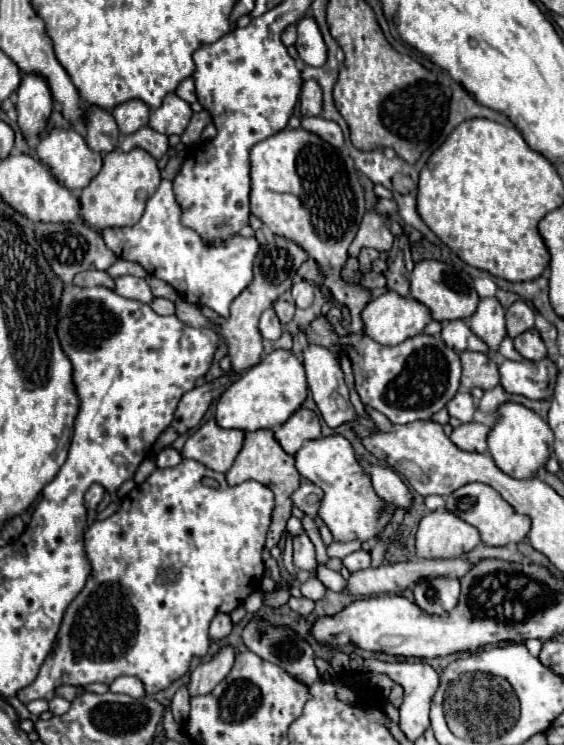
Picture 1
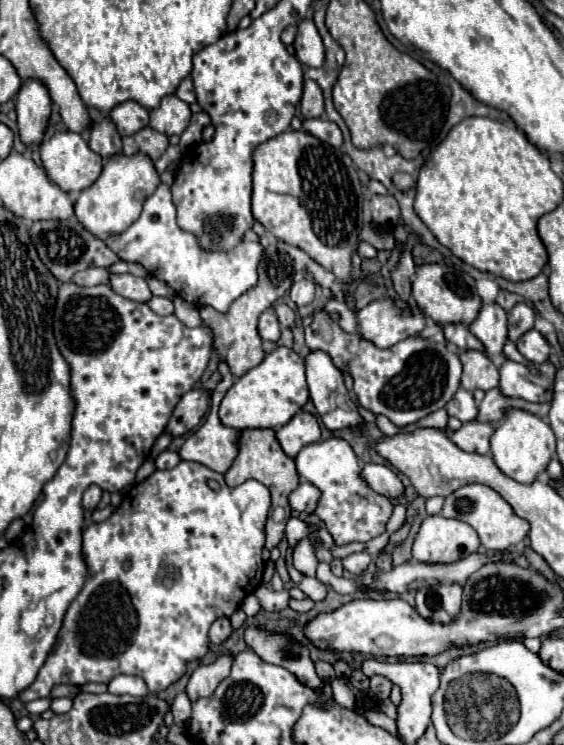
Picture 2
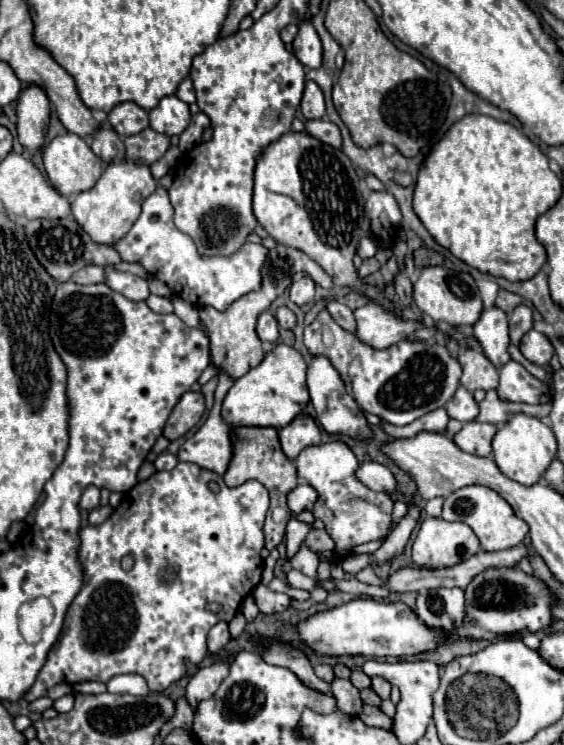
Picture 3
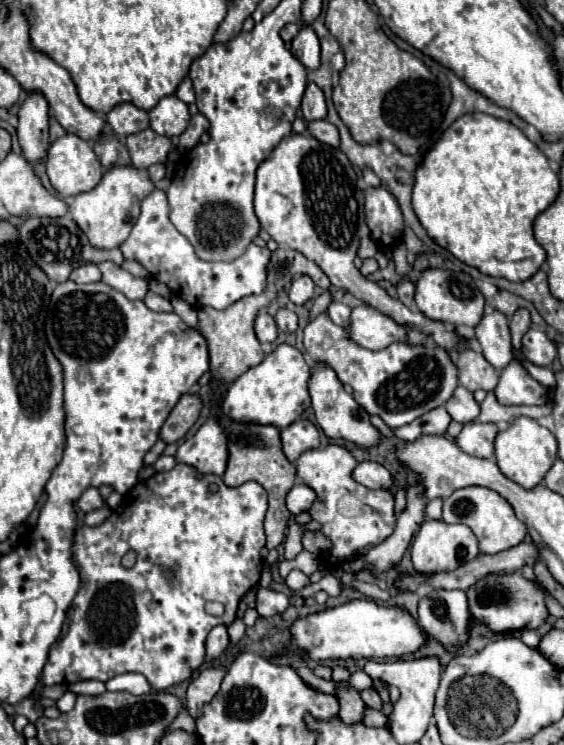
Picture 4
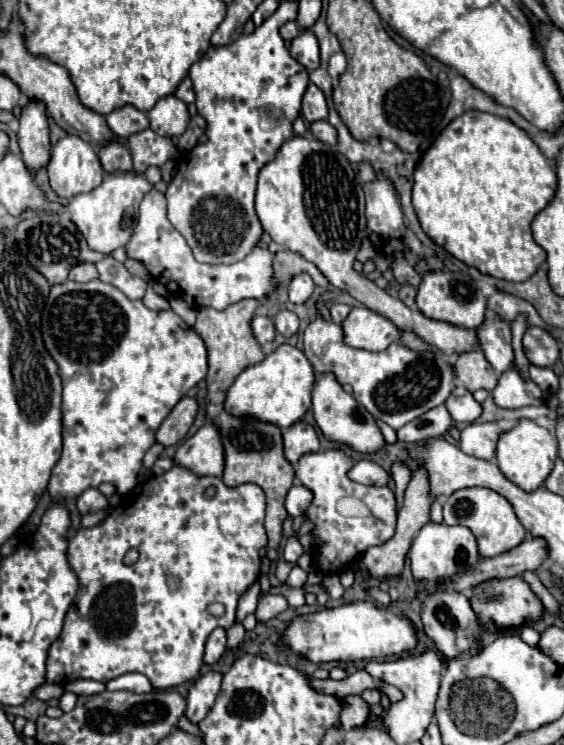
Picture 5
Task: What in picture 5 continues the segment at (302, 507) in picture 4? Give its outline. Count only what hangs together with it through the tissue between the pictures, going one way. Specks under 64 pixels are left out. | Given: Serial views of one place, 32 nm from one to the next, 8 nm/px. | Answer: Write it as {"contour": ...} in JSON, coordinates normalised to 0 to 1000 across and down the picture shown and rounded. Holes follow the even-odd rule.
{"contour":[[[521,650],[507,663],[504,679],[507,679],[511,693],[525,695],[525,693],[539,690],[539,685],[550,679],[550,674],[553,674],[553,660],[546,655],[539,655],[535,650]]]}

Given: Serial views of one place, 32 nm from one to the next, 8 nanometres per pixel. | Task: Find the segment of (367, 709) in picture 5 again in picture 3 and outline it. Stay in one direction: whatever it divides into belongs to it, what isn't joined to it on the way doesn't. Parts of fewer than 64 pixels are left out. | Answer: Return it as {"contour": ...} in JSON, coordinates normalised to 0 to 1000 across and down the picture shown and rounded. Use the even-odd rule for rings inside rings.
{"contour":[[[592,913],[589,915],[589,934],[599,942],[599,950],[617,964],[635,964],[642,956],[642,940],[638,929],[621,918],[621,913]]]}

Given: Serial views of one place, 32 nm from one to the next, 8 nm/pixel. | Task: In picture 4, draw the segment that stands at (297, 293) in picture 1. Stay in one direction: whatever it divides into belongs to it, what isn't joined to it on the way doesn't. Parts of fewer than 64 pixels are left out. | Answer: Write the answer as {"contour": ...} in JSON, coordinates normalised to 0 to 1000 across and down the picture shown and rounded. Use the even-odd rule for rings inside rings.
{"contour":[[[535,368],[528,373],[521,373],[514,389],[511,389],[511,397],[521,408],[543,408],[557,395],[557,379],[546,368]]]}

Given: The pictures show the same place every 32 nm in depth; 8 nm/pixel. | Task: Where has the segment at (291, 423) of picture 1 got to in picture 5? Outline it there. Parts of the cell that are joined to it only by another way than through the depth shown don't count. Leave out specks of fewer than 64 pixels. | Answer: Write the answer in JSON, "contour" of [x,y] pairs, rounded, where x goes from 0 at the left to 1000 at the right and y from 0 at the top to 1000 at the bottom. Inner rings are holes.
{"contour":[[[525,566],[511,577],[504,577],[504,607],[507,607],[507,617],[518,626],[528,623],[532,612],[564,607],[564,604],[567,604],[567,593],[564,593],[560,577],[550,569]]]}

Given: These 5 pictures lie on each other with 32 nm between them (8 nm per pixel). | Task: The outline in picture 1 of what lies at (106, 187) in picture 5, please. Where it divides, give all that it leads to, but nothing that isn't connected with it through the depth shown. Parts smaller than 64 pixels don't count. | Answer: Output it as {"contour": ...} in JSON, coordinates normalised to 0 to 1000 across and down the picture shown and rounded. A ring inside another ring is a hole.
{"contour":[[[248,199],[227,207],[209,201],[195,204],[184,209],[184,220],[174,236],[138,260],[138,268],[142,268],[138,287],[145,298],[156,301],[156,306],[177,314],[191,306],[234,303],[252,290],[255,274],[277,258],[280,247],[284,247],[284,231],[280,231],[277,215],[262,204]]]}

